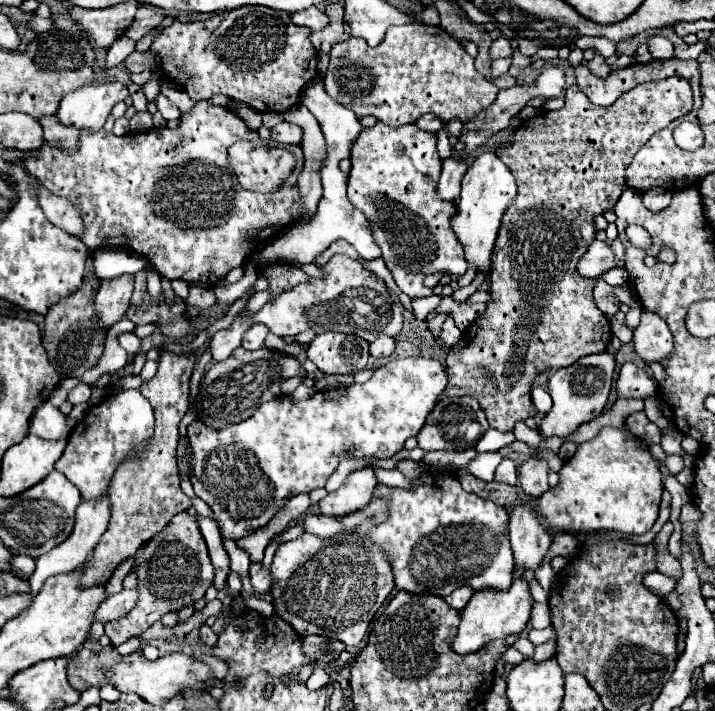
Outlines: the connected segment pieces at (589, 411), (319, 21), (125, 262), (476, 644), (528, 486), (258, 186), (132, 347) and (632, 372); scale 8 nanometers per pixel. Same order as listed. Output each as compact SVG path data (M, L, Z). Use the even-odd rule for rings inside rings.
M608 351L602 353L594 353L594 355L586 355L582 359L578 359L574 365L570 367L562 367L558 369L552 377L550 377L550 387L548 393L554 401L550 413L542 419L540 423L540 431L546 437L568 437L572 435L582 423L592 421L594 417L598 417L604 411L608 393L610 393L610 385L612 385L612 373L614 373L616 361L614 355L610 355Z
M312 7L312 9L304 9L300 13L294 13L292 15L292 21L294 21L294 25L308 27L312 31L320 31L320 29L324 29L330 23L328 17L326 17L326 13L322 9L318 9L318 7Z
M100 249L92 253L92 273L100 279L114 279L124 273L136 273L144 269L146 261L132 251L118 251L118 249Z
M514 579L510 591L504 593L474 593L472 601L464 607L460 613L460 625L458 633L452 639L452 649L458 655L470 655L486 647L488 643L496 639L504 639L508 635L518 635L526 629L528 619L530 619L530 609L532 609L534 599L530 597L528 583L526 579Z
M530 457L518 469L520 487L528 497L540 497L548 489L548 465L544 459Z
M236 143L228 149L230 165L244 189L274 191L294 169L296 159L286 149L274 149L264 143Z
M120 333L120 335L118 335L118 343L120 343L122 349L126 349L128 353L134 355L134 353L140 349L142 339L138 339L134 333Z
M634 363L622 365L616 389L618 389L618 397L632 397L642 401L646 401L648 397L656 397L658 393L656 383L646 375L644 369L636 367Z

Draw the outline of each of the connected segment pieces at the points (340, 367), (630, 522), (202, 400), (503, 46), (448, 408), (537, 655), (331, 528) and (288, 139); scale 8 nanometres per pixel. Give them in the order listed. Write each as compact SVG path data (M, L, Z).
M336 331L318 335L308 345L306 353L308 359L326 375L356 373L366 367L370 357L368 341L356 335L346 335Z
M626 427L602 429L592 441L580 443L558 475L558 485L536 501L544 523L556 533L590 535L614 531L622 535L644 535L658 519L664 489L658 461L652 459L648 449L636 445L634 435Z
M244 347L236 349L232 357L224 361L216 361L202 377L200 393L196 397L196 417L208 429L222 429L232 423L240 423L256 413L256 409L282 395L280 385L284 379L300 377L302 363L298 357L274 351L268 347L260 347L256 351L248 351Z
M496 39L494 43L492 43L492 47L490 47L490 57L494 57L494 59L498 59L498 57L510 57L512 55L512 45L510 45L510 41L508 39Z
M442 397L426 417L424 429L416 435L418 447L424 451L466 451L476 447L478 439L488 431L486 415L474 397Z
M548 641L548 643L542 643L542 645L534 647L534 655L528 657L528 659L534 661L534 663L542 663L542 661L554 657L554 653L556 653L556 643L554 641Z
M308 514L304 519L304 527L306 527L306 533L312 533L320 539L330 539L340 533L350 533L350 529L344 527L336 517L323 514Z
M278 123L276 127L272 127L272 141L276 143L294 143L298 145L302 141L302 127L294 125L294 123Z

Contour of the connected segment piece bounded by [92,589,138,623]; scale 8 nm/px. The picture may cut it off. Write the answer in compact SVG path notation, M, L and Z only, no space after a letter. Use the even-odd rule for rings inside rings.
M136 589L132 591L120 591L112 597L108 597L100 607L98 611L94 613L94 619L92 621L100 621L100 623L108 623L108 621L114 621L114 619L122 619L134 605L136 605L136 599L138 599L138 593Z

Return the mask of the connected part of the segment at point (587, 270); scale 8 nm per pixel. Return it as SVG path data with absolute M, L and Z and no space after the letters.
M594 239L586 251L584 257L580 257L578 265L576 265L576 271L582 275L582 277L588 277L588 279L596 279L600 277L602 273L606 273L608 269L614 267L614 253L610 249L610 245Z

